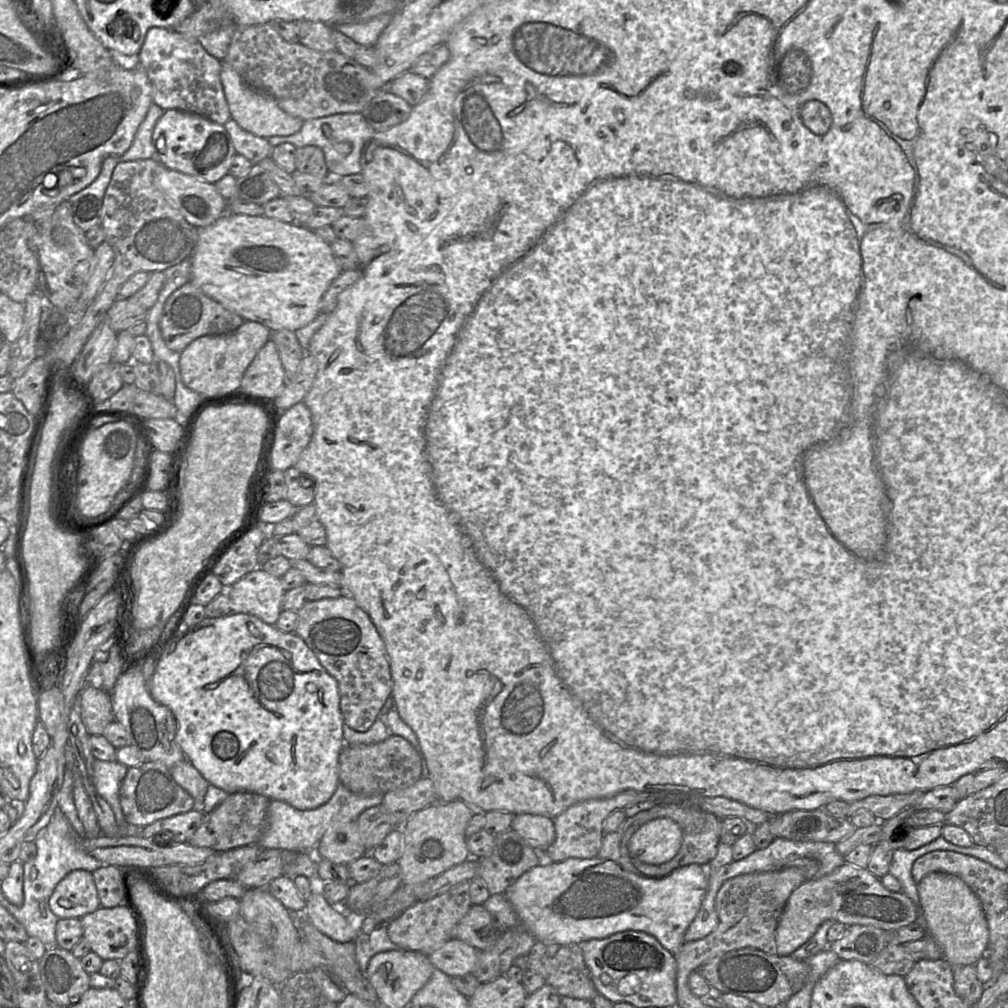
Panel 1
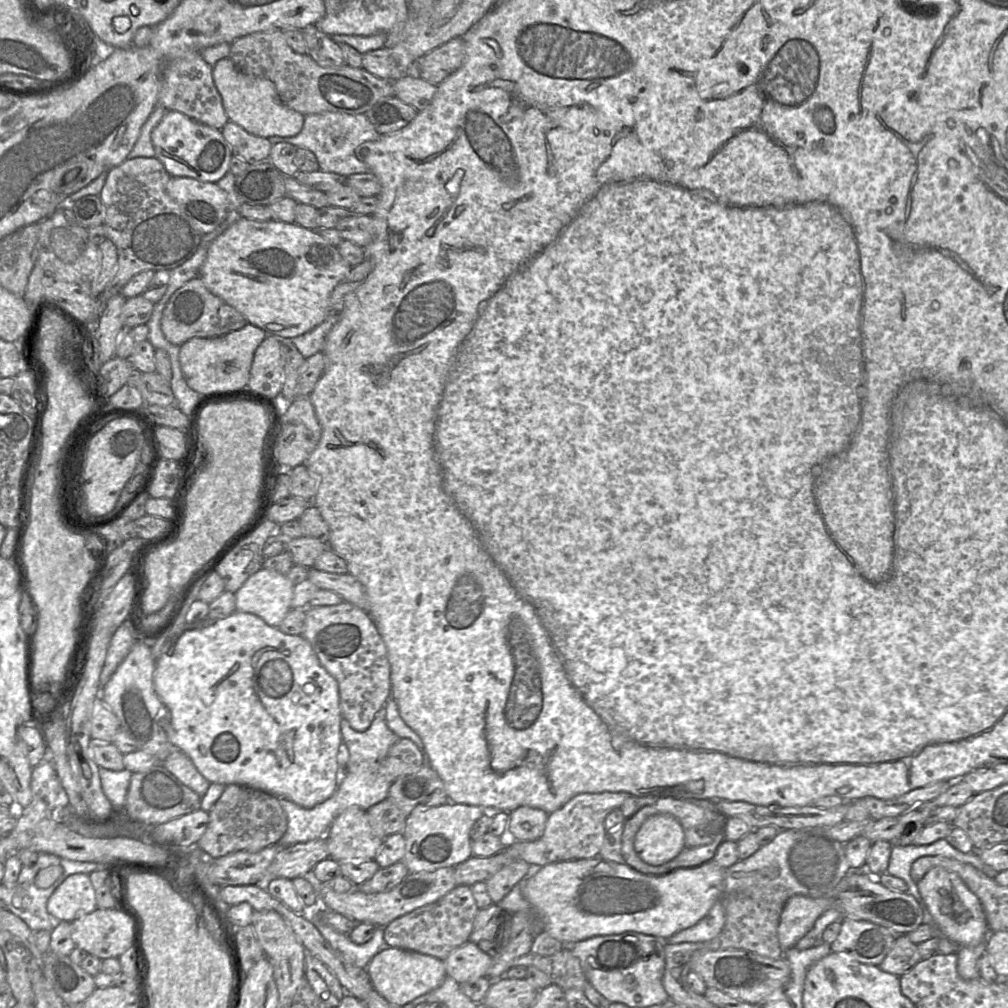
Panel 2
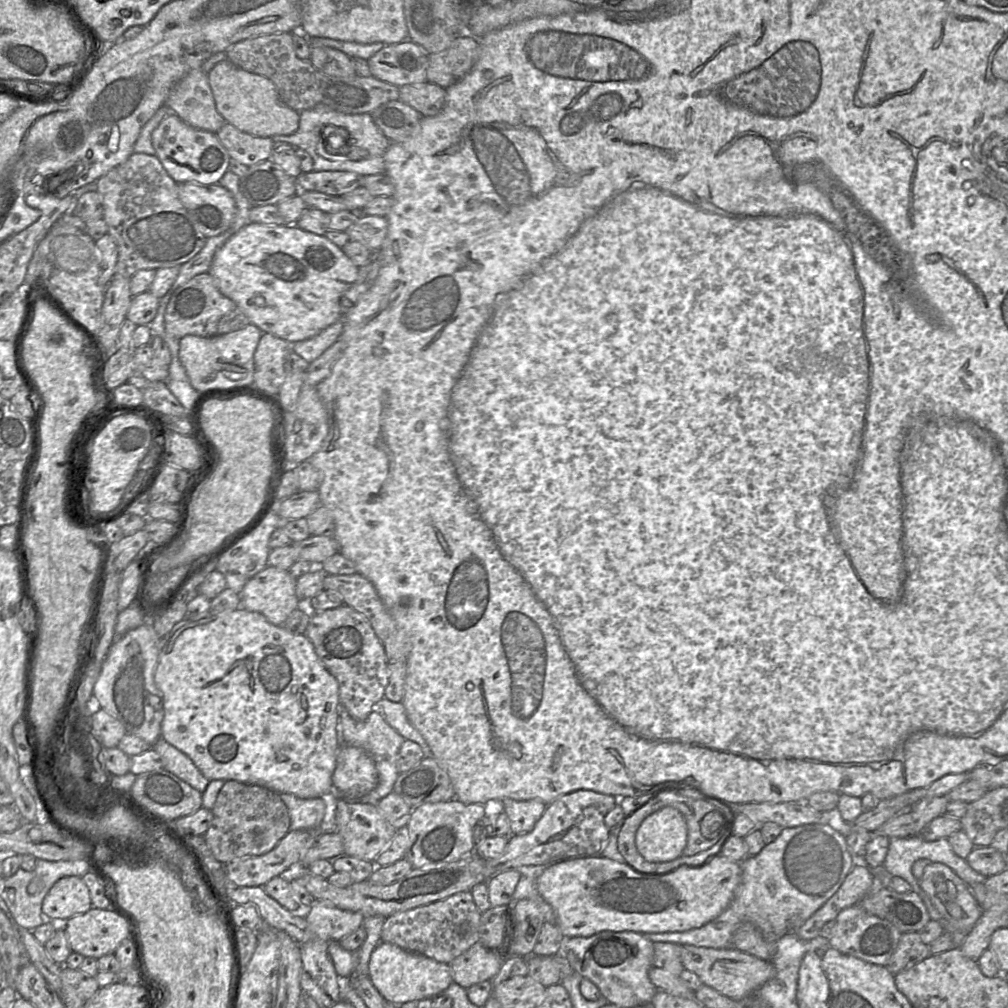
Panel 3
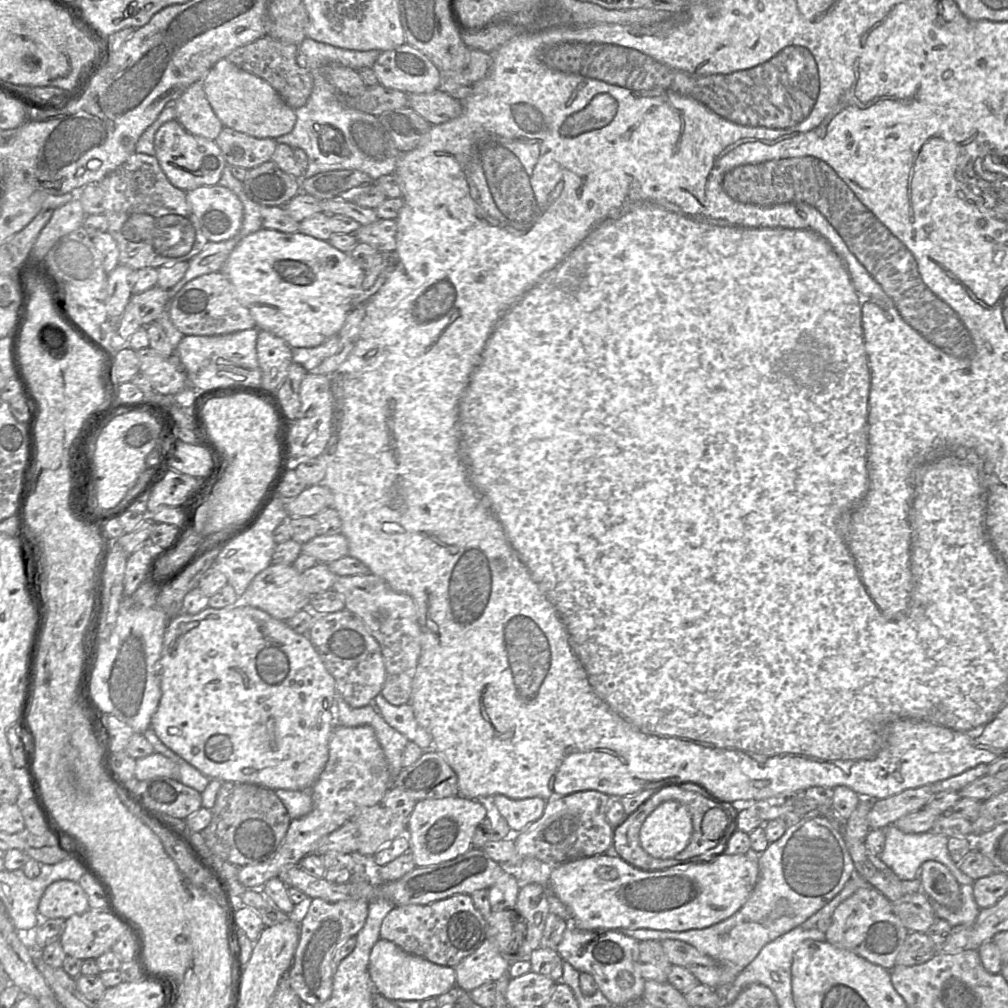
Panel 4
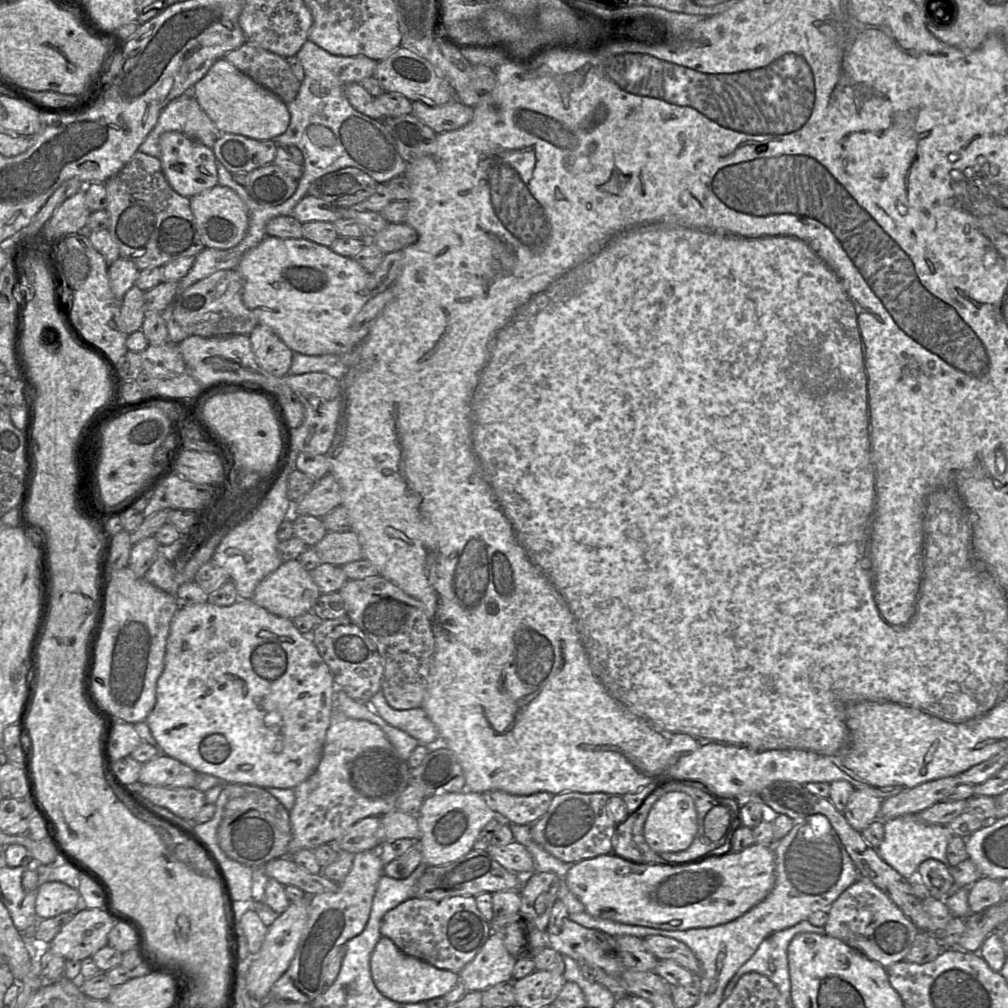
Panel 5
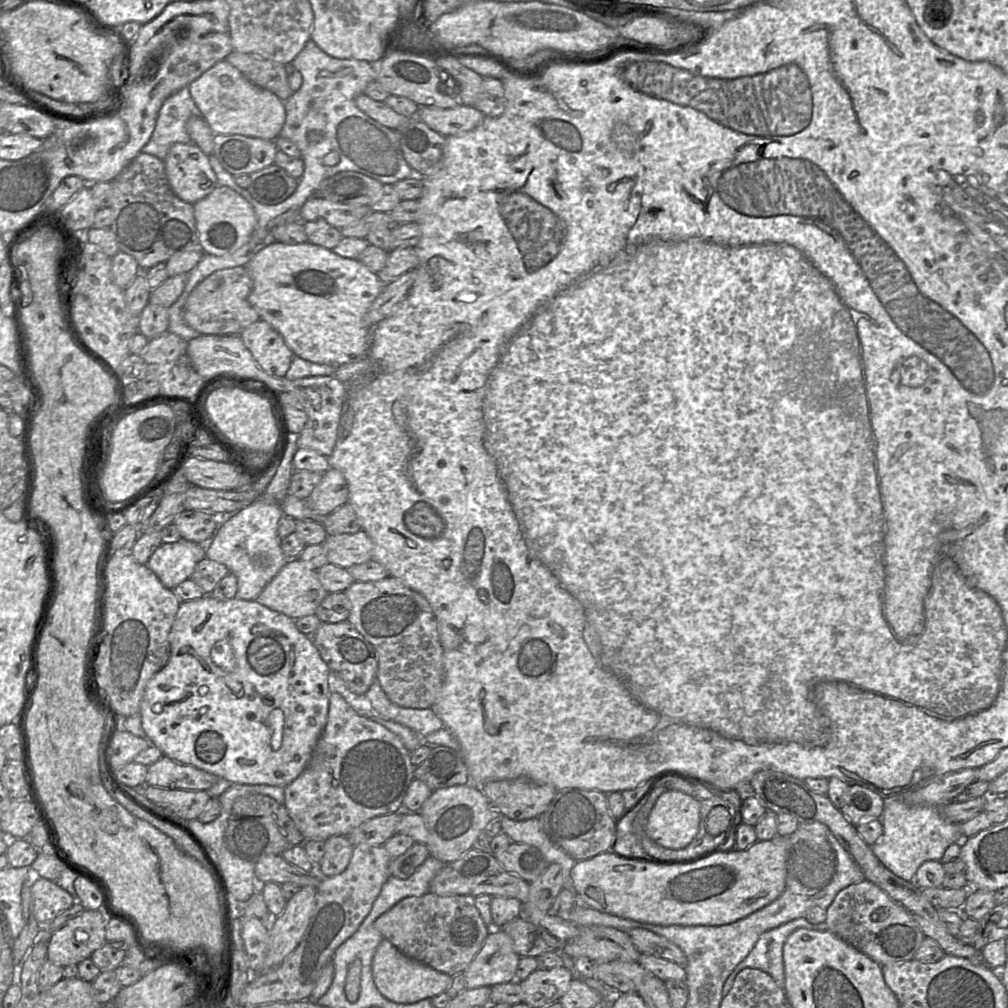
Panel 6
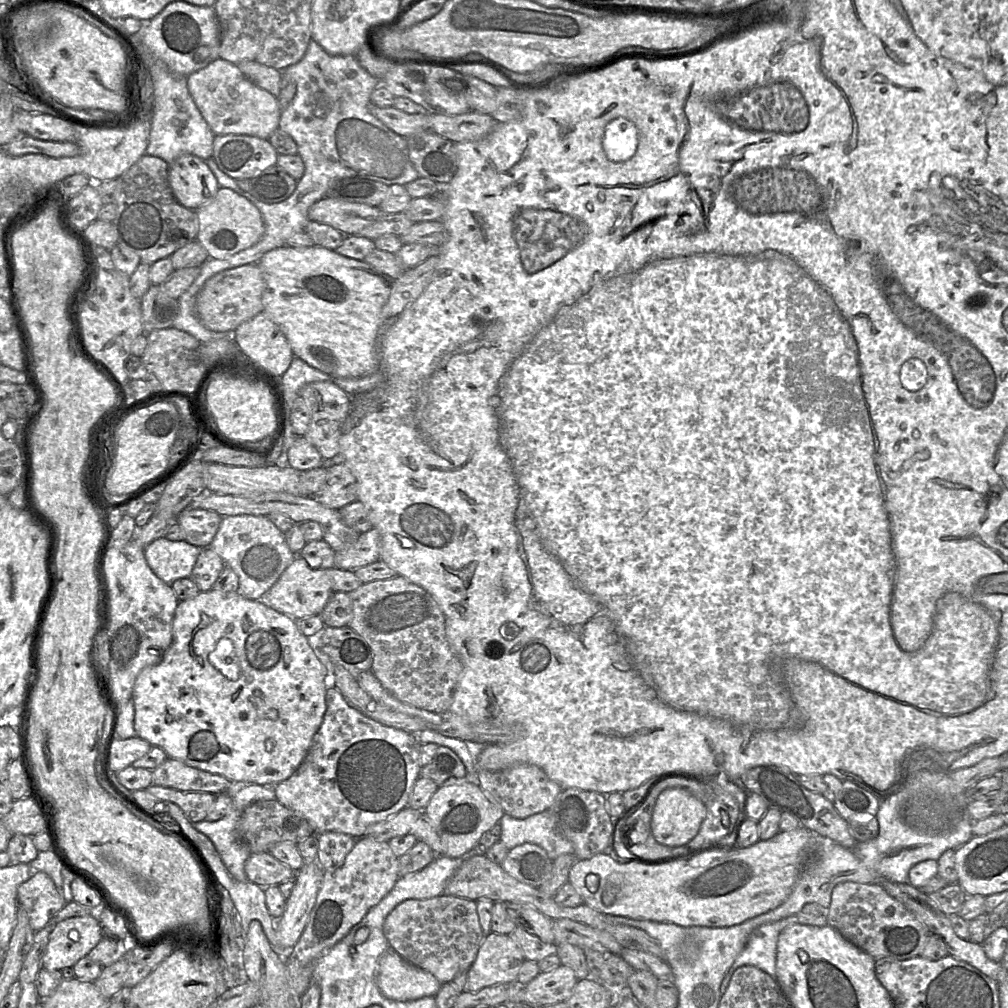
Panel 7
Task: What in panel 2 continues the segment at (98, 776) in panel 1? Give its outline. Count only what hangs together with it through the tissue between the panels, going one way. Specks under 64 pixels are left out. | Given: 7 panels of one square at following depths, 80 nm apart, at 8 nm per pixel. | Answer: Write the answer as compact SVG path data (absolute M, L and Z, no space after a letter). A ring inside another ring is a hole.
M100 768L99 774L102 790L113 806L115 817L126 818L124 807L133 773L126 768L121 771Z

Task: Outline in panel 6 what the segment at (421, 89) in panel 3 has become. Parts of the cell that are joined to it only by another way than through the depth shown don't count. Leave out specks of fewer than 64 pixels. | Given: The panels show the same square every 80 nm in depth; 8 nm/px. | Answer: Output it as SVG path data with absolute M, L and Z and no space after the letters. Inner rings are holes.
M459 104L454 108L419 106L417 117L443 136L457 135L476 128L485 115L473 106Z

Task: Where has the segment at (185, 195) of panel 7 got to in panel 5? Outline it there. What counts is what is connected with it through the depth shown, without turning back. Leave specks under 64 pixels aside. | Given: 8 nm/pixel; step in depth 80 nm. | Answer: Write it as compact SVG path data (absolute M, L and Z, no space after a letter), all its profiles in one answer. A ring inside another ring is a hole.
M178 131L163 133L159 144L162 171L171 188L179 195L190 198L218 184L217 159L212 148Z

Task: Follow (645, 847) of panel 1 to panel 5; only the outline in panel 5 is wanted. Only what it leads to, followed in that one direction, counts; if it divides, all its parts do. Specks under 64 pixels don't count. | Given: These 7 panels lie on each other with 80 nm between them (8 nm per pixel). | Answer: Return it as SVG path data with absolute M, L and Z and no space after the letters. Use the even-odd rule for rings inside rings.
M672 791L662 795L652 806L644 824L644 838L656 853L687 849L697 833L697 812L693 799L685 792Z

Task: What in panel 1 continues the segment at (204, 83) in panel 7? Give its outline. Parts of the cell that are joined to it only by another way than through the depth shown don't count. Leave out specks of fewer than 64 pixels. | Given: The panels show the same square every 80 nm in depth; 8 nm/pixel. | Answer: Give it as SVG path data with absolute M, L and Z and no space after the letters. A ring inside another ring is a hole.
M222 61L221 82L229 106L231 118L244 130L264 138L289 136L298 132L304 121L282 110L270 95L247 85L241 76L225 61Z

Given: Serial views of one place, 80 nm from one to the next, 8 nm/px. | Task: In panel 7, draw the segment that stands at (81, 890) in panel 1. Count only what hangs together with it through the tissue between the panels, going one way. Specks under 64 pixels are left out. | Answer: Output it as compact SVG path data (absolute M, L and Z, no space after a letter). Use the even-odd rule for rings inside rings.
M34 871L32 876L18 887L17 899L20 906L27 911L35 932L51 924L53 918L67 904L63 893L59 892L52 878L42 871Z

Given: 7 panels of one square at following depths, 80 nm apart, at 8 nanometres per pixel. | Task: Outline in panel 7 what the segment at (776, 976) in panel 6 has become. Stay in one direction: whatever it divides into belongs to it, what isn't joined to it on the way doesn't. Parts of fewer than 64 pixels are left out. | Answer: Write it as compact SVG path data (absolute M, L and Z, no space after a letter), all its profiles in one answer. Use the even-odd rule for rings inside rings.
M799 912L798 914L773 923L763 924L756 928L723 978L720 986L721 995L727 990L733 973L740 966L753 965L776 978L778 937L787 926L793 924L825 926L828 925L828 920L826 913L816 916Z

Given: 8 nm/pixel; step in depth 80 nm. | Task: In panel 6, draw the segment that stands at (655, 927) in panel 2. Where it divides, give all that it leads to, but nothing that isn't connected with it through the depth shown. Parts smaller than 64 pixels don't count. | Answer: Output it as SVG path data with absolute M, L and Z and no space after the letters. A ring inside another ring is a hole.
M776 836L774 839L768 841L757 840L746 850L737 850L737 849L732 849L730 851L716 850L709 857L692 864L659 865L654 864L651 861L647 861L645 859L623 858L617 855L614 851L609 850L589 859L576 861L574 867L571 870L571 880L574 890L579 895L579 899L583 902L583 905L586 905L587 907L590 907L603 913L611 914L624 919L631 919L642 923L661 925L661 926L669 926L669 925L720 926L733 923L739 919L742 919L752 914L753 912L767 906L782 894L786 886L786 874L787 874L787 845L785 838L787 837Z

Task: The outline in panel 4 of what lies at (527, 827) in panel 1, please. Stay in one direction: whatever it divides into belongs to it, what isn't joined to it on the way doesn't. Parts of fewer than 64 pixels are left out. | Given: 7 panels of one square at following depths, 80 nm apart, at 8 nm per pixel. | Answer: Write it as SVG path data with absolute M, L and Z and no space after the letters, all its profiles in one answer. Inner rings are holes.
M497 794L492 798L500 815L506 819L512 829L512 834L521 832L537 821L542 816L546 806L546 800L541 797L512 799Z

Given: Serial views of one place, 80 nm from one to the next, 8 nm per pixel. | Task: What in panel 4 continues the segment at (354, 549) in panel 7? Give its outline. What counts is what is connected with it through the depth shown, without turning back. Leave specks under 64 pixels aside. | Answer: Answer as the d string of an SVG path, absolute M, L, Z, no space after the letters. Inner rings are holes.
M342 533L317 535L301 545L301 553L314 557L319 563L329 564L349 555L348 541Z

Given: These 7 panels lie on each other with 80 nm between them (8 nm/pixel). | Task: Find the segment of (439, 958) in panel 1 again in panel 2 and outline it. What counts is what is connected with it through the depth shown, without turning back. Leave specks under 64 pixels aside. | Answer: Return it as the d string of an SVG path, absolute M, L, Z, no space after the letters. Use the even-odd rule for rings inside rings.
M470 941L453 949L443 960L447 976L458 983L487 977L492 961L492 956Z

